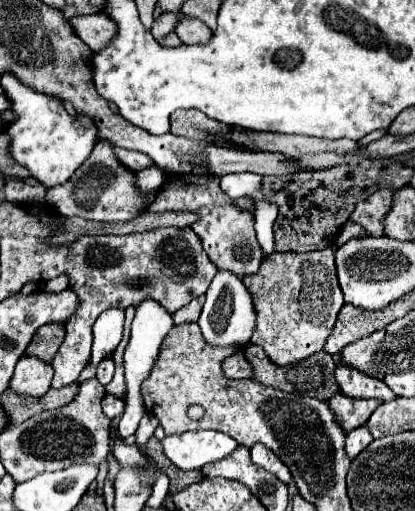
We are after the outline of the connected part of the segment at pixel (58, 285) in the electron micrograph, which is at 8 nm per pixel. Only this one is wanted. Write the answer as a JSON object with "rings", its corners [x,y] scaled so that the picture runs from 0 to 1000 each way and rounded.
{"rings":[[[147,538],[137,546],[123,546],[113,554],[104,554],[104,569],[118,569],[118,573],[142,573],[142,569],[157,569],[166,558],[166,550]]]}

